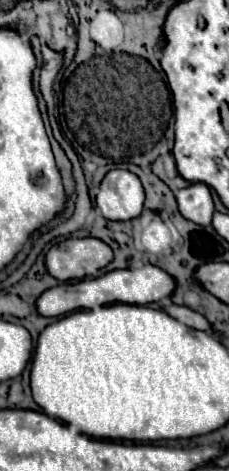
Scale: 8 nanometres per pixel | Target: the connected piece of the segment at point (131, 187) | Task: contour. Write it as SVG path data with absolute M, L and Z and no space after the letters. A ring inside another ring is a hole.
M111 170L95 196L97 210L107 220L131 220L141 214L145 192L141 180L129 170Z

